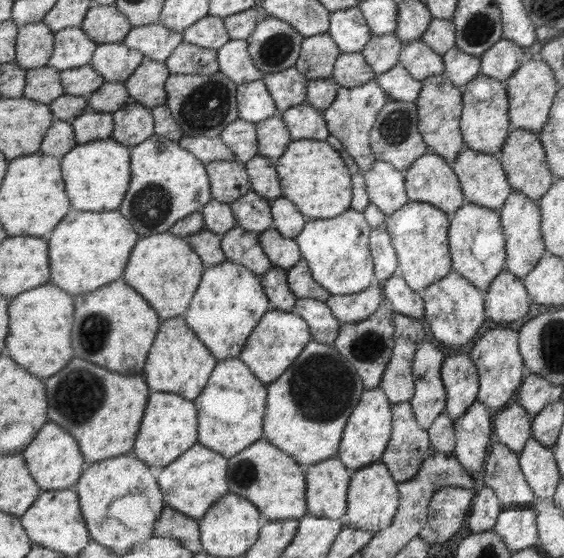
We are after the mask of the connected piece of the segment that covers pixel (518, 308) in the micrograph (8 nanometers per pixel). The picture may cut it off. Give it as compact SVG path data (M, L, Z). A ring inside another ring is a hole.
M505 268L492 282L486 297L487 318L494 323L522 320L530 310L530 301L523 280Z

